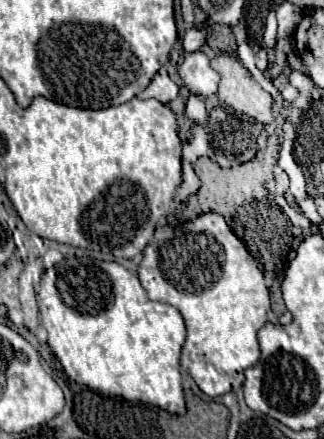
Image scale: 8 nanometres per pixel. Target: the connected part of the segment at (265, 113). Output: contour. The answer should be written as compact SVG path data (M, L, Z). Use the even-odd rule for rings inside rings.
M218 54L212 60L212 68L222 74L218 98L226 108L232 108L236 114L248 114L262 124L274 122L270 94L260 88L238 56Z

